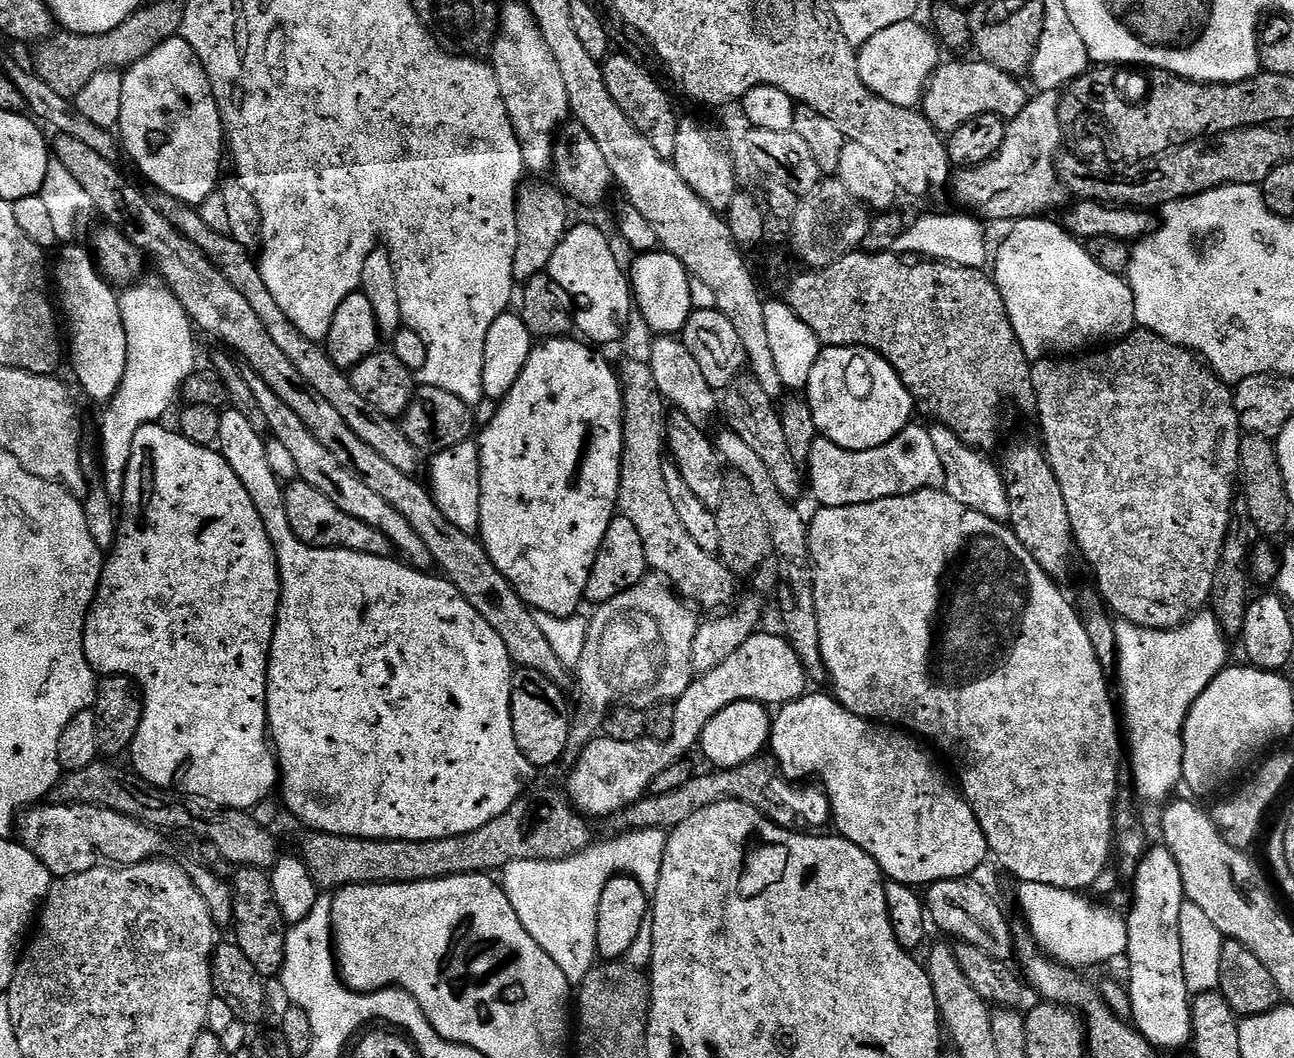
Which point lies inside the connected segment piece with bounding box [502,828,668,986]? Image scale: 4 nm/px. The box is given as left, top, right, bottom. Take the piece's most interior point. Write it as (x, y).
(557, 900)

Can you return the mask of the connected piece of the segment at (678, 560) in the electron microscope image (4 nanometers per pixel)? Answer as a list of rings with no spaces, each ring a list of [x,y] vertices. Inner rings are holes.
[[[627,359],[622,364],[618,368],[620,393],[624,403],[624,449],[620,459],[618,490],[619,515],[634,522],[638,535],[642,537],[642,550],[646,550],[649,569],[667,581],[681,600],[697,609],[723,609],[737,599],[737,577],[721,562],[719,555],[702,550],[702,546],[697,546],[694,538],[686,534],[666,490],[666,401],[654,382],[650,364]]]

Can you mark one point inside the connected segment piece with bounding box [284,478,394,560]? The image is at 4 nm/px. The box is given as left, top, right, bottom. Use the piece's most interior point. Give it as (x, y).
(315, 520)

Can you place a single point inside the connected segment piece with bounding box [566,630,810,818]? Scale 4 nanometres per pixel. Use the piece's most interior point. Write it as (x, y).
(608, 776)

